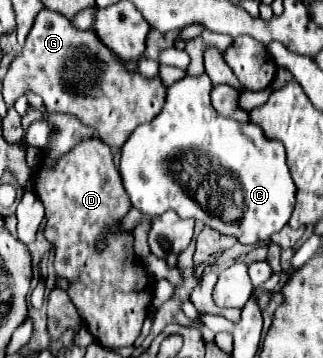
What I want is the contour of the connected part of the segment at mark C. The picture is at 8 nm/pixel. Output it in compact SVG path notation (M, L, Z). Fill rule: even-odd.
M205 72L201 76L185 76L171 86L161 114L135 128L121 146L119 172L123 186L131 204L143 214L161 216L167 210L175 210L181 218L201 220L223 234L233 234L243 244L265 242L289 222L295 206L295 184L285 164L285 148L281 142L269 140L253 122L243 124L219 116L211 106L211 90L213 84ZM225 176L233 176L231 184L223 180ZM221 194L225 196L225 204L219 204Z

